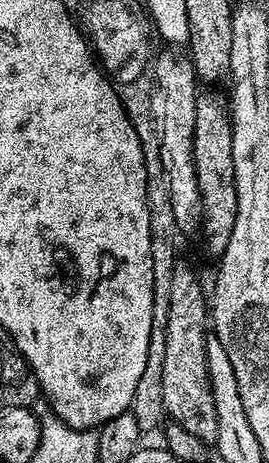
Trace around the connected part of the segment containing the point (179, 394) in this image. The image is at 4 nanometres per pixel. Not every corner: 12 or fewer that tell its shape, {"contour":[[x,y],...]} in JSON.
{"contour":[[179,260],[171,272],[166,415],[216,443],[205,347],[207,290]]}

